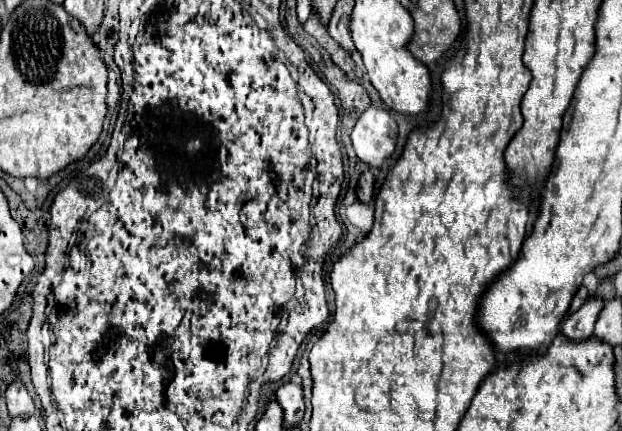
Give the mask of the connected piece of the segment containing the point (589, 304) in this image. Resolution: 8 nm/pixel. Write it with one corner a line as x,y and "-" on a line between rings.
596,295
588,297
588,301
576,311
576,317
570,315
566,319
562,333
568,335
568,339
574,339
574,341
588,339
592,335
592,331
594,331
594,325
598,321
598,315
600,315
602,307
604,307
602,297
596,297

